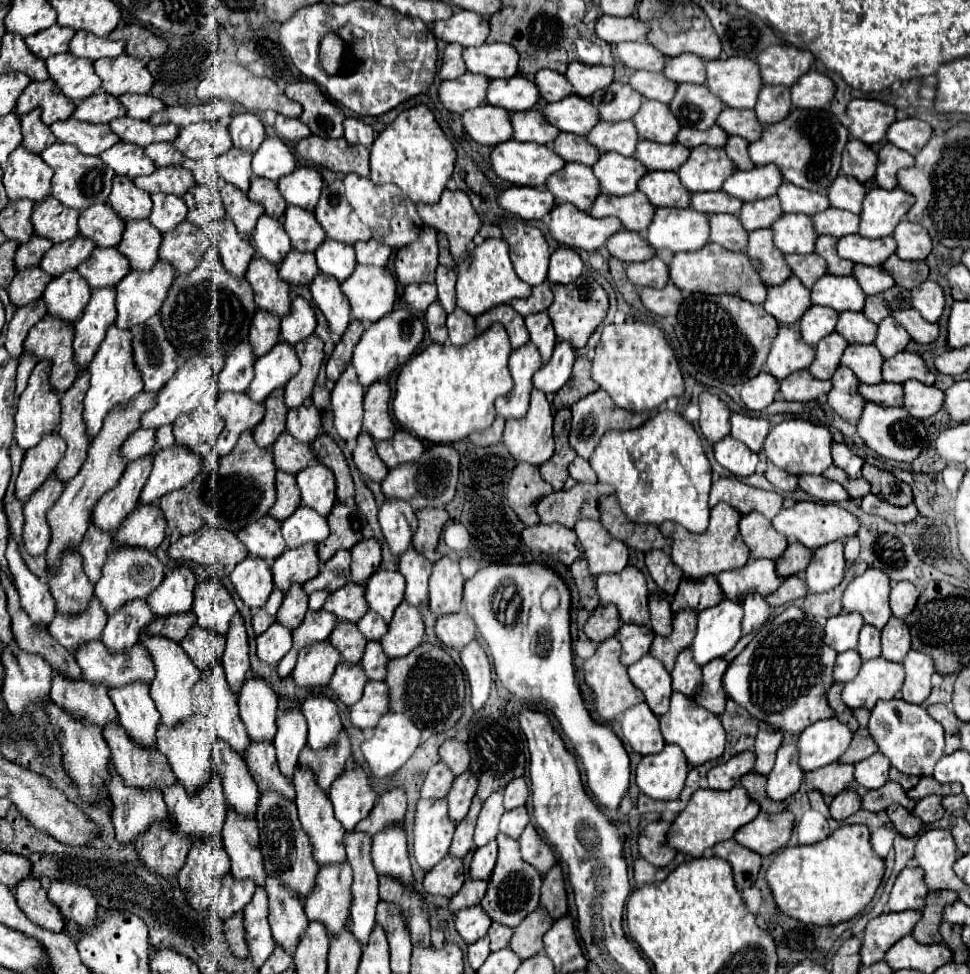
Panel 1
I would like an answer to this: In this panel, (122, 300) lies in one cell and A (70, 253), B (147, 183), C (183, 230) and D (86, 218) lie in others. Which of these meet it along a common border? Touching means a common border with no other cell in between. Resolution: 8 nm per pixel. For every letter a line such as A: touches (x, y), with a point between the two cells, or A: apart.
A: apart
B: apart
C: touches (169, 265)
D: apart

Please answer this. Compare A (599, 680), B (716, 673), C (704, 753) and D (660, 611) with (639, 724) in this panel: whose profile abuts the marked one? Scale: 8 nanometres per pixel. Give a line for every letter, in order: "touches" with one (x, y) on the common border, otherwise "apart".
A: touches (629, 707)
B: apart
C: touches (660, 731)
D: apart

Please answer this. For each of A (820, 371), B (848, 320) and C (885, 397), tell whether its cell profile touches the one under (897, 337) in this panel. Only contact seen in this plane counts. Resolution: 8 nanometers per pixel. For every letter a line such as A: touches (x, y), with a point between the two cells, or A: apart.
A: apart
B: touches (875, 333)
C: apart

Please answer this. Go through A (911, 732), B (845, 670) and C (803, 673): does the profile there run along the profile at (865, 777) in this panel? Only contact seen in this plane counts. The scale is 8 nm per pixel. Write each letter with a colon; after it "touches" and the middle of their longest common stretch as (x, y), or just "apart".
A: touches (886, 757)
B: apart
C: apart

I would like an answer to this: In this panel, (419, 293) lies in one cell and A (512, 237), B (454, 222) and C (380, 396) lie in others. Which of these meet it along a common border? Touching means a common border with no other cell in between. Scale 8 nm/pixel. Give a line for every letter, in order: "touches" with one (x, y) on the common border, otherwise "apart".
A: apart
B: apart
C: apart

